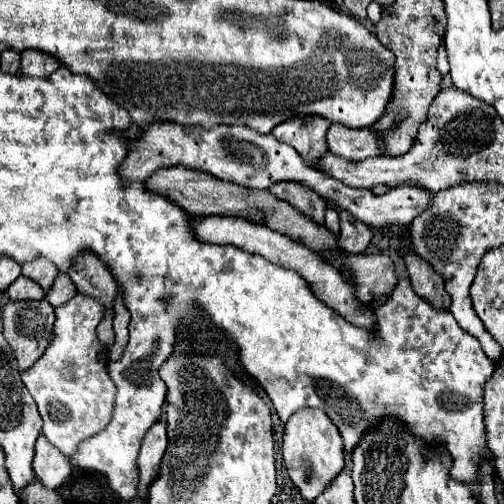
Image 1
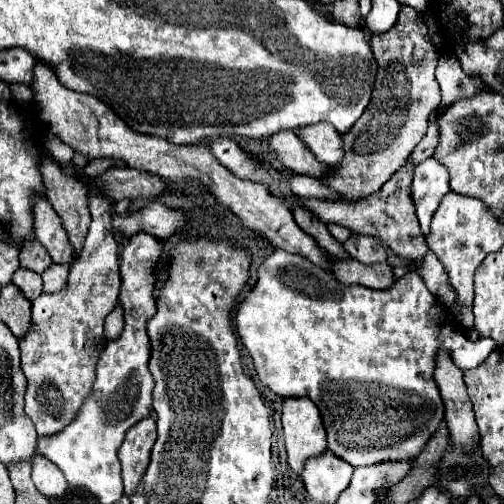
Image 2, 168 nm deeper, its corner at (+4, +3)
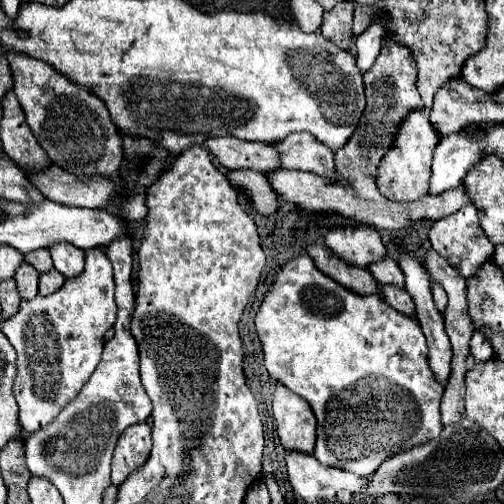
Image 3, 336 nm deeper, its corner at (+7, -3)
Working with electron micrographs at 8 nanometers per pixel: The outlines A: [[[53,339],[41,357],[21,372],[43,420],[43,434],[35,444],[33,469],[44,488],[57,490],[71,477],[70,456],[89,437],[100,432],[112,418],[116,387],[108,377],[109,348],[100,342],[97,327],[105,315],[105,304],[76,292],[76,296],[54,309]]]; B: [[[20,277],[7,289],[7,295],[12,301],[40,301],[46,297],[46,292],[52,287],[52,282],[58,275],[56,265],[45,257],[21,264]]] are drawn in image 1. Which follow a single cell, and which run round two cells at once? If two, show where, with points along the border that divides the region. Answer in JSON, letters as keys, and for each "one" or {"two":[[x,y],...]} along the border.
{"A":{"two":[[44,434],[54,446],[69,457]]},"B":{"two":[[21,274],[32,278],[45,292]]}}

